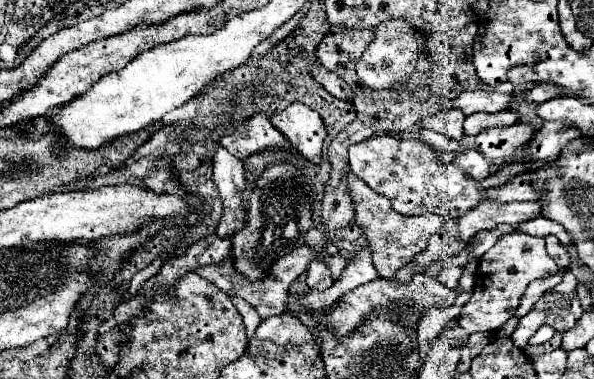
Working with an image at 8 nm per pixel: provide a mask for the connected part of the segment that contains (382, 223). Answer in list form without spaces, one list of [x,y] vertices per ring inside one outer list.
[[[347,171],[345,179],[347,179],[347,193],[349,193],[349,197],[353,201],[353,209],[355,209],[353,221],[363,231],[369,247],[373,249],[375,267],[381,277],[393,277],[403,265],[407,265],[417,253],[421,253],[427,247],[429,237],[435,235],[435,231],[439,231],[439,227],[443,225],[445,219],[439,219],[437,215],[419,215],[419,217],[399,215],[397,211],[393,211],[387,197],[369,189],[351,171]]]

